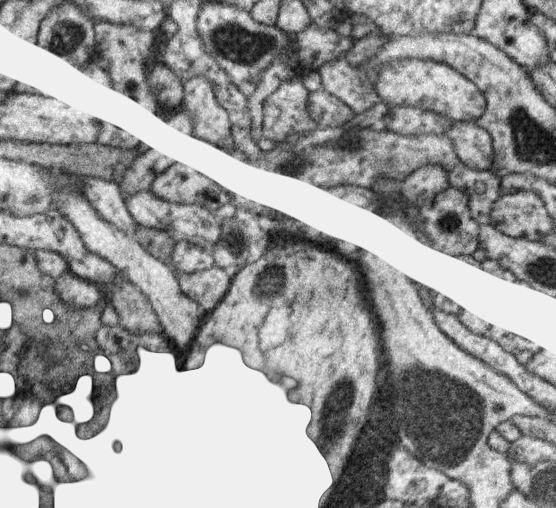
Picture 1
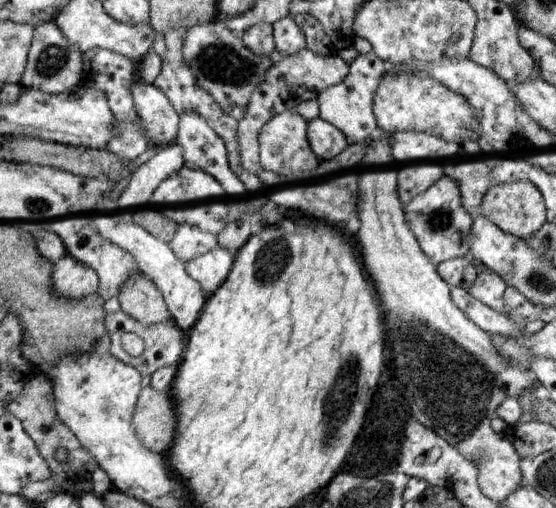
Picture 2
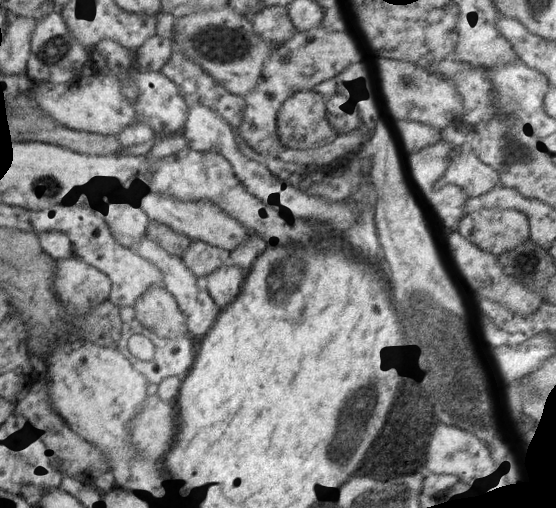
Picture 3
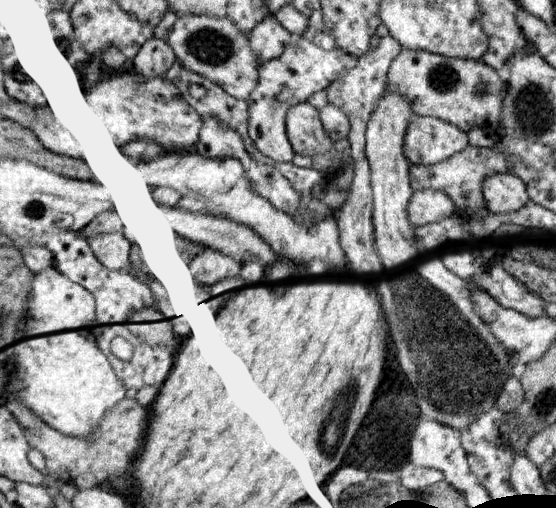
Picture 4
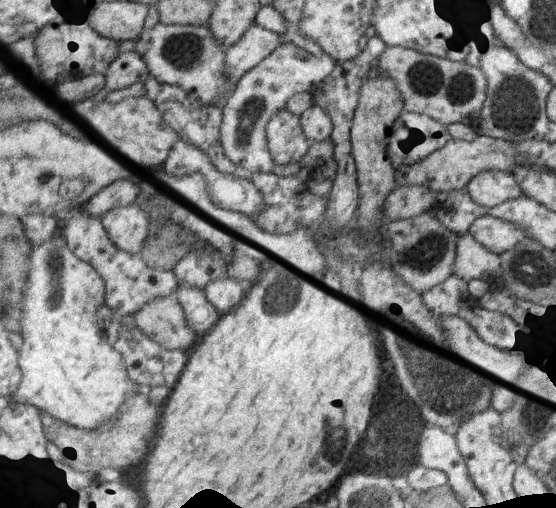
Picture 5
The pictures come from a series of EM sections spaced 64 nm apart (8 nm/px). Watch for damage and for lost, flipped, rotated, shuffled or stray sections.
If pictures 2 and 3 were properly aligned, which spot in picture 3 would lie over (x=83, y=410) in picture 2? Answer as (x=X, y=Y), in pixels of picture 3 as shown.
(x=90, y=414)

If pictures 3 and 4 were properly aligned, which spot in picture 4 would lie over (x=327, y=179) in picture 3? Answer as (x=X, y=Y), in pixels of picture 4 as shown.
(x=328, y=188)

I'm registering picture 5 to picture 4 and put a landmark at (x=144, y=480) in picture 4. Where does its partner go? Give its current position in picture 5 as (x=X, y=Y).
(x=167, y=471)

